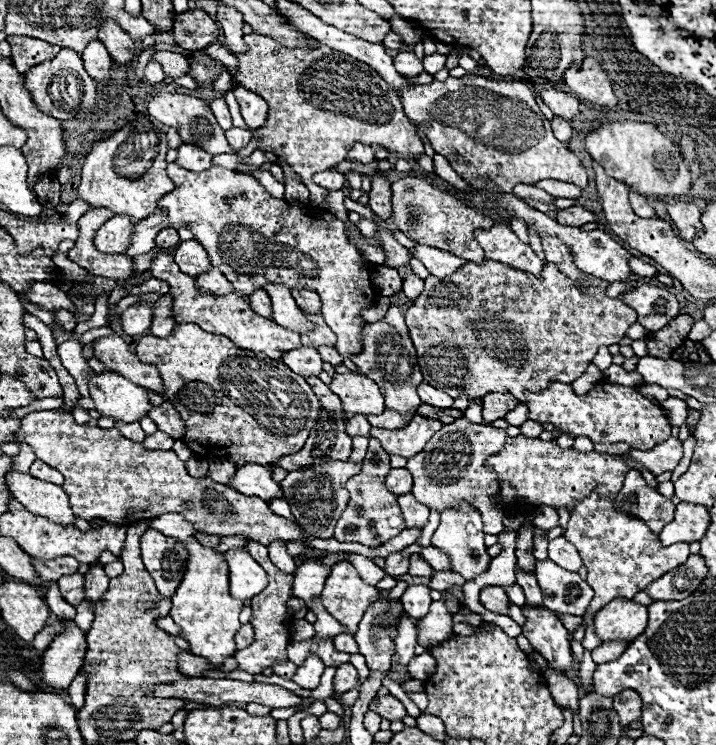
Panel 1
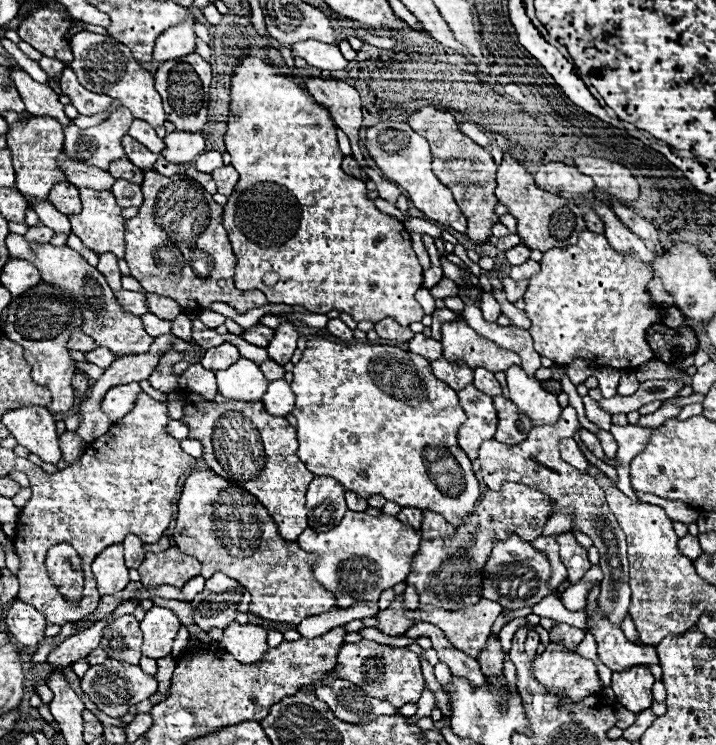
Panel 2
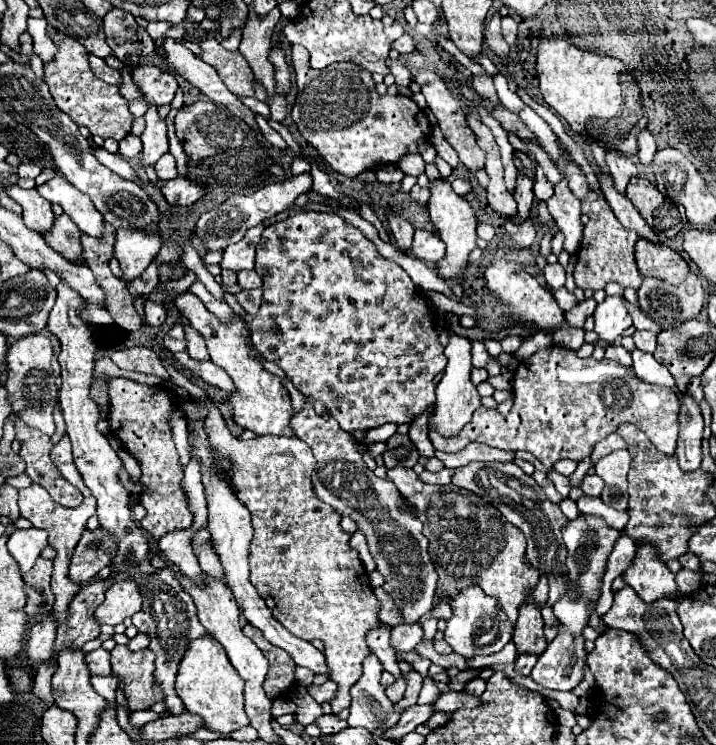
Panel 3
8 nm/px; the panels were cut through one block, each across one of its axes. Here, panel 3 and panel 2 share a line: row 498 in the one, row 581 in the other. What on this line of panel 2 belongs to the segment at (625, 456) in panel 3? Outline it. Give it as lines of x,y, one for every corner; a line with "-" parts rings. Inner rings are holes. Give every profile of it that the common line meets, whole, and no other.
566,406
560,414
560,420
554,426
536,426
528,434
528,438
516,446
500,444
496,440
486,440
480,446
480,472
482,480
490,490
500,490
502,482
520,482
530,488
542,490
550,500
558,502
558,510
562,508
574,508
576,520
574,520
574,532
584,532
594,540
594,546
600,552
600,566
604,572
604,580
600,584
600,608
608,614
612,624
620,624
622,618
628,612
630,606
630,586
628,586
628,560
626,560
626,536
622,528
618,526
616,518
612,516
606,500
604,490
596,484
596,480
572,468
570,464
564,464
560,460
560,452
556,444
564,436
572,436
578,428
578,416
572,406

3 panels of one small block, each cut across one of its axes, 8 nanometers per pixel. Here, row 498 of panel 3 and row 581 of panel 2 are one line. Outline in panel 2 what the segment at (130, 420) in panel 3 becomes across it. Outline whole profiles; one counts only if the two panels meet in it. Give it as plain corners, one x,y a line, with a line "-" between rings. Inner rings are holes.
176,546
160,552
146,554
138,568
144,586
170,585
182,588
194,576
200,575
200,562
194,556
186,556

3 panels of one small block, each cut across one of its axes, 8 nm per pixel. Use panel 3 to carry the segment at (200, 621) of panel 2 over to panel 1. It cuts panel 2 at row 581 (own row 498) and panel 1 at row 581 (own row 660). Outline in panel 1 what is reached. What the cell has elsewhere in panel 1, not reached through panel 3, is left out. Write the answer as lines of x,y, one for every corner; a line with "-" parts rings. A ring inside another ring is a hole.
306,560
294,574
294,596
310,602
324,588
324,580
328,578
330,566
324,566
320,560

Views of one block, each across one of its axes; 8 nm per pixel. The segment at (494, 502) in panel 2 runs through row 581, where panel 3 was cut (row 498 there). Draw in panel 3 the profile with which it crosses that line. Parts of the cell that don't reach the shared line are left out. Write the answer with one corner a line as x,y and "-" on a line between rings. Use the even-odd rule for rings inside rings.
392,468
388,470
388,480
396,484
400,494
416,506
418,520
424,524
424,536
430,540
430,558
438,572
438,602
426,614
426,618
448,620
452,616
450,600
464,588
476,584
484,594
500,602
500,610
514,624
520,606
530,598
538,584
538,570
526,564
526,538
516,526
504,522
502,514
488,504
484,498
462,490
454,484
432,486
424,484
414,470
-
474,572
476,576
470,576

